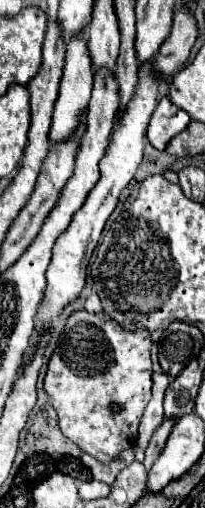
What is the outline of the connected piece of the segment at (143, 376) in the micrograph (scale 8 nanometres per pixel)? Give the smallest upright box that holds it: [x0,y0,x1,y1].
[45,311,151,463]

